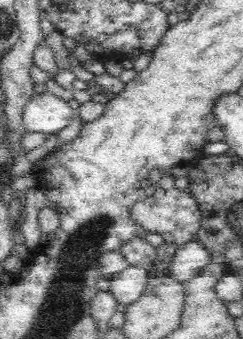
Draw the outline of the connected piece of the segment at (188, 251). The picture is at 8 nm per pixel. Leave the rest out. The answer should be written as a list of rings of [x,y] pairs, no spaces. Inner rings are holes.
[[[195,239],[178,246],[168,269],[171,278],[183,283],[198,276],[209,264],[213,264],[210,253]]]

